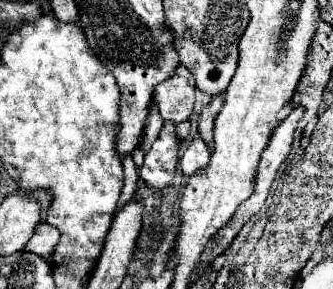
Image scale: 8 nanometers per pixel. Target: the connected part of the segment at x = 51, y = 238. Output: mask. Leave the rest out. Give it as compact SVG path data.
M40 223L38 225L38 231L36 231L36 235L32 237L32 241L28 243L28 247L34 247L32 251L36 253L36 255L48 255L50 253L50 249L58 243L58 237L60 237L60 231L56 231L52 225L48 225L48 223Z

